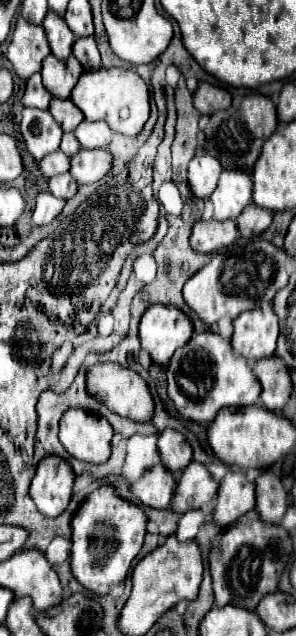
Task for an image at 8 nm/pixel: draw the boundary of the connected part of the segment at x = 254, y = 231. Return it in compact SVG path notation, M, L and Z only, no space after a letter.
M251 203L249 207L243 209L243 213L237 217L237 229L241 237L257 237L261 235L273 221L271 211L259 211L259 207L255 207L255 203Z

